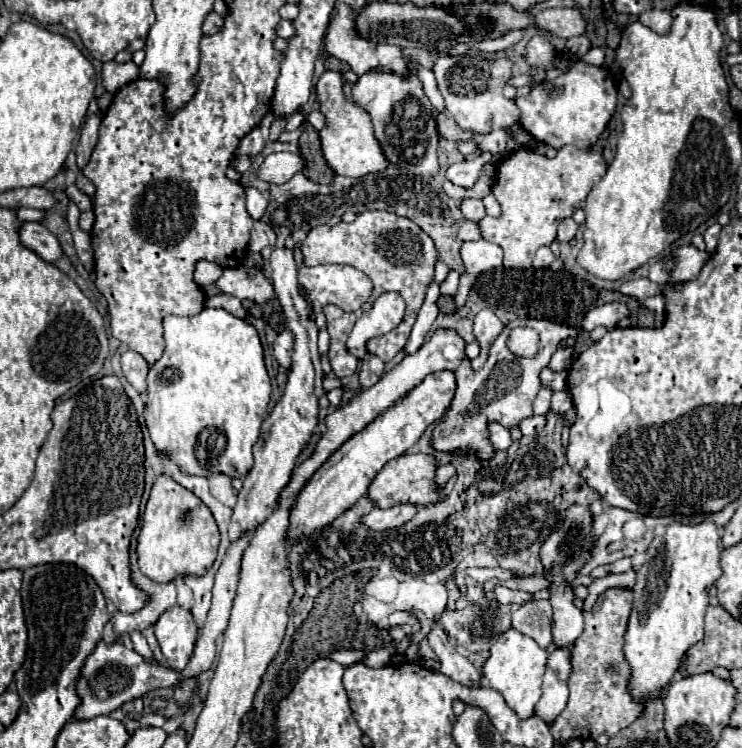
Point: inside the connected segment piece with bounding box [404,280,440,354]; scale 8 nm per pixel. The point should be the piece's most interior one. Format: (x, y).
(429, 311)

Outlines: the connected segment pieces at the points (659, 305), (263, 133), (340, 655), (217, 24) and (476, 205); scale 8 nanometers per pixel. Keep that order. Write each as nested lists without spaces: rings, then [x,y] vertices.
[[[664,296],[646,298],[646,300],[642,300],[642,304],[644,304],[646,308],[650,308],[652,312],[658,312],[658,314],[666,314],[666,298],[664,298]]]
[[[272,112],[266,114],[266,118],[260,122],[260,126],[256,126],[250,134],[246,134],[236,150],[236,158],[240,156],[256,156],[264,150],[266,146],[266,140],[268,140],[268,130],[270,130],[270,124],[272,124],[274,116]]]
[[[336,650],[334,654],[330,654],[330,658],[334,660],[334,662],[340,662],[342,666],[350,666],[350,664],[354,664],[354,662],[360,662],[360,660],[364,660],[368,656],[368,652],[364,650]]]
[[[210,12],[208,16],[206,16],[206,20],[204,20],[204,26],[202,26],[202,32],[204,34],[214,34],[214,32],[218,32],[220,28],[222,28],[222,18],[220,18],[220,14],[216,14],[216,12]]]
[[[464,198],[462,200],[462,214],[466,220],[472,220],[472,222],[478,222],[484,218],[484,204],[482,200],[476,200],[476,198]]]

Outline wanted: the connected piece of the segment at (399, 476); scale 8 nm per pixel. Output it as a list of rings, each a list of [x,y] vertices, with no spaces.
[[[404,454],[390,460],[372,480],[368,488],[368,498],[378,508],[392,508],[394,504],[430,504],[438,500],[438,488],[434,486],[436,460],[428,454]]]

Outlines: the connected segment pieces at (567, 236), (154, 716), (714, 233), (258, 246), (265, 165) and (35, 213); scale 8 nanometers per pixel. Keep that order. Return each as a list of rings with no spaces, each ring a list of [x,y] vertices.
[[[572,218],[562,220],[560,226],[558,226],[558,242],[570,242],[570,240],[574,240],[576,230],[578,230],[578,224]]]
[[[154,712],[140,717],[139,722],[142,726],[161,727],[166,721],[164,715]]]
[[[714,224],[714,226],[710,226],[706,232],[704,232],[704,242],[706,245],[706,252],[708,254],[714,254],[714,250],[716,250],[716,246],[718,246],[718,236],[720,236],[720,224]]]
[[[252,230],[248,246],[252,252],[262,252],[264,248],[272,246],[274,242],[276,242],[276,234],[272,230]]]
[[[276,152],[266,156],[258,170],[258,178],[268,182],[268,184],[284,184],[288,182],[294,174],[304,170],[304,158],[300,154],[292,152]]]
[[[18,208],[16,214],[22,222],[42,222],[46,218],[44,210],[34,210],[34,208]]]

